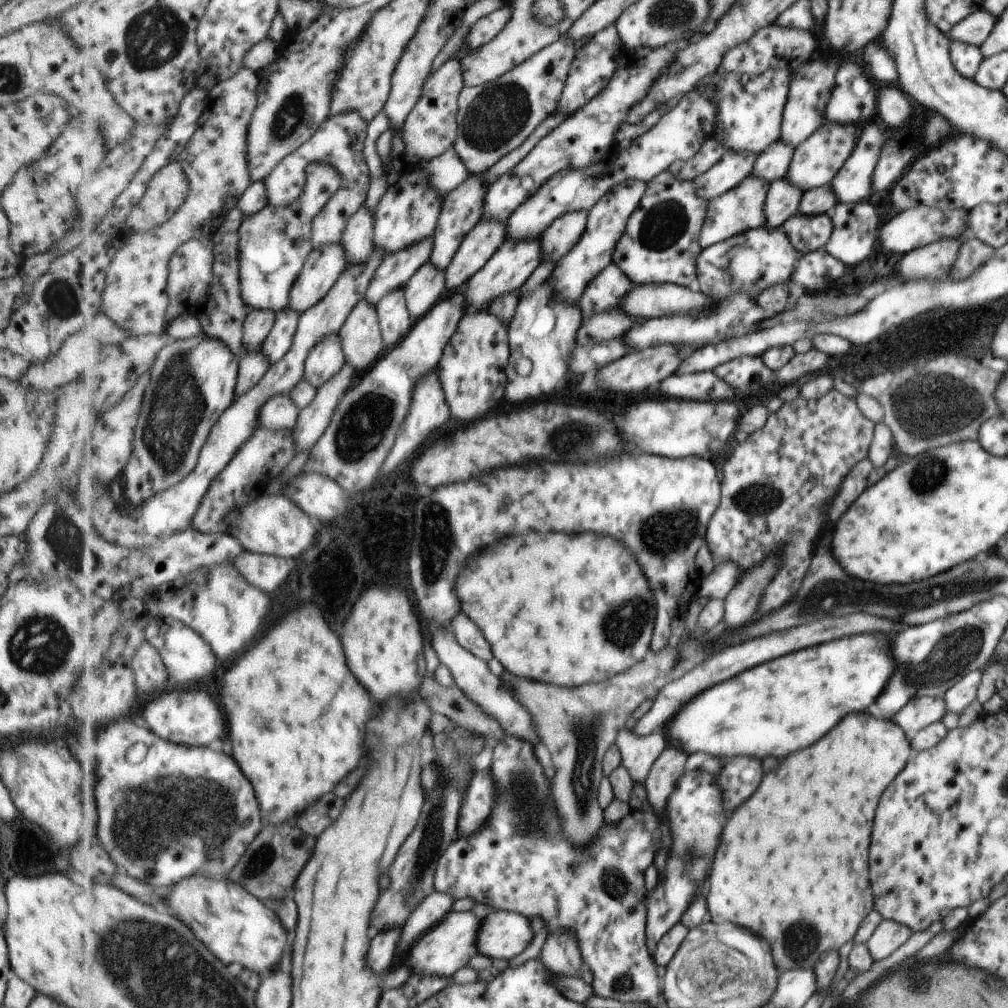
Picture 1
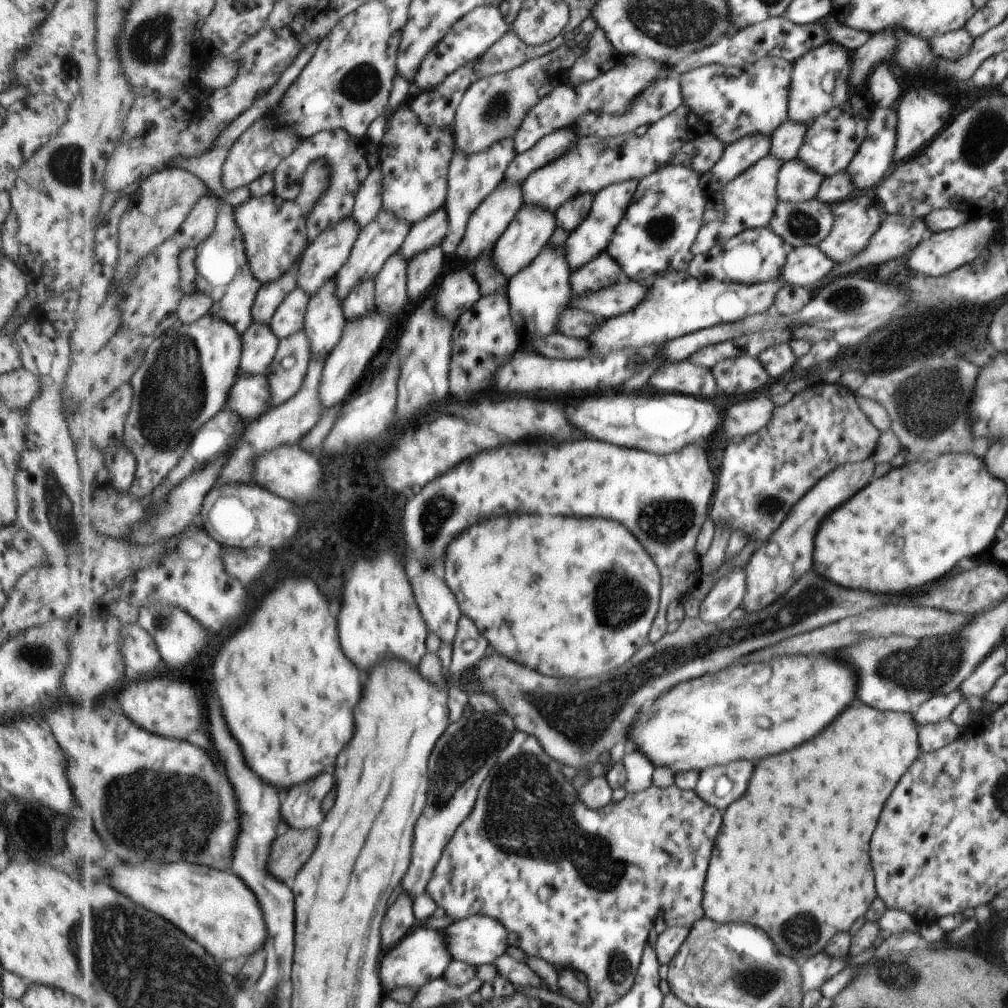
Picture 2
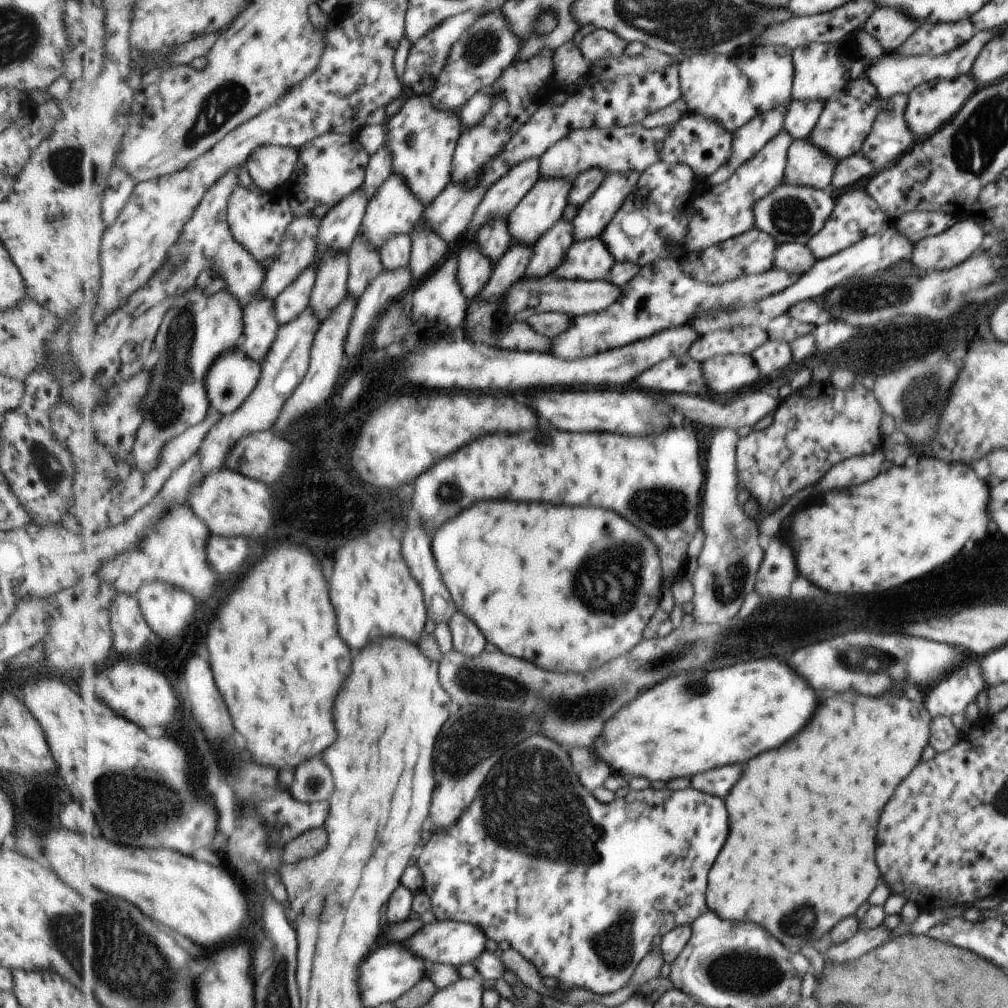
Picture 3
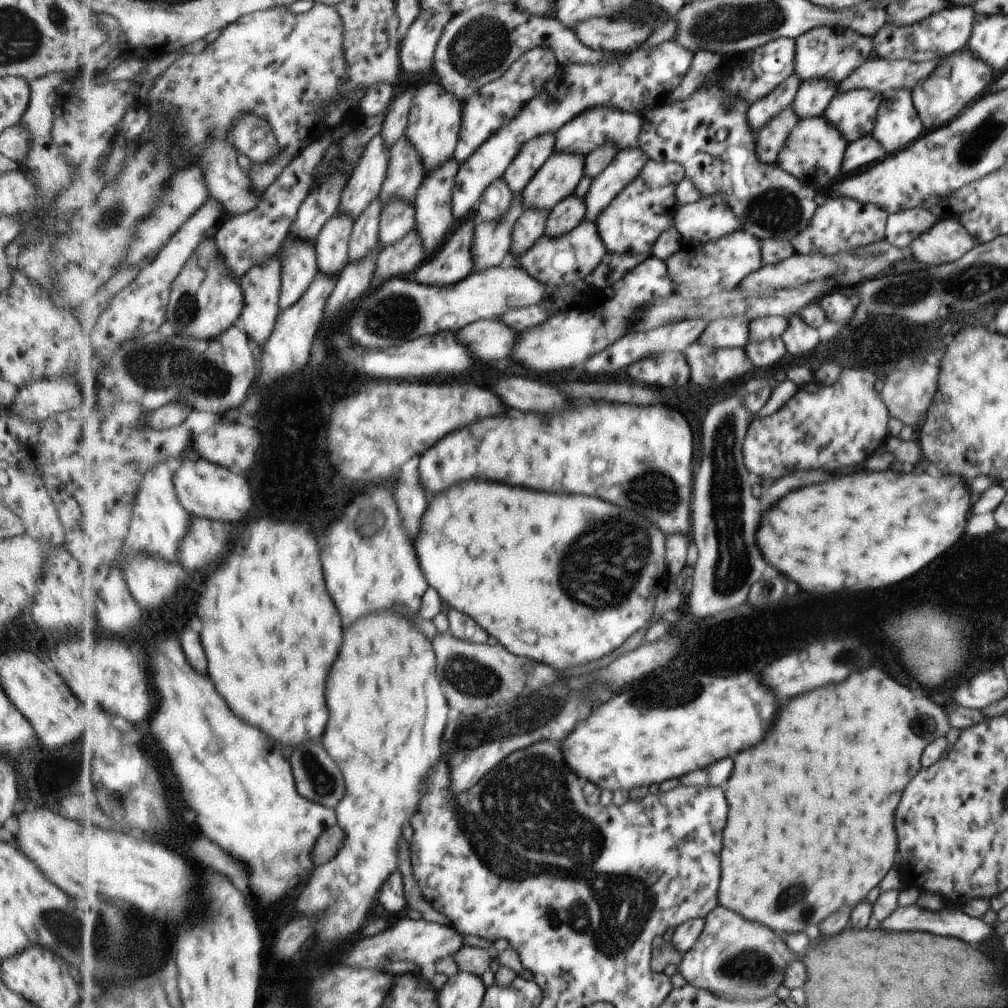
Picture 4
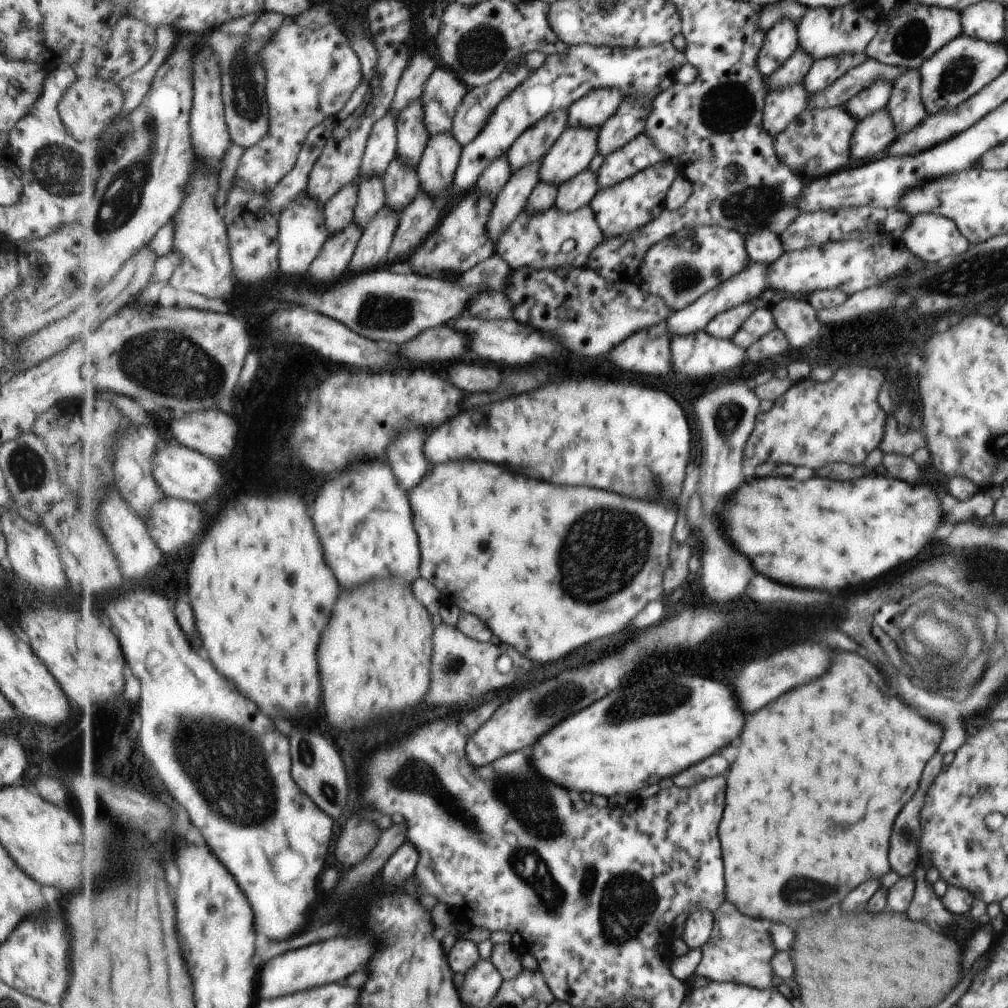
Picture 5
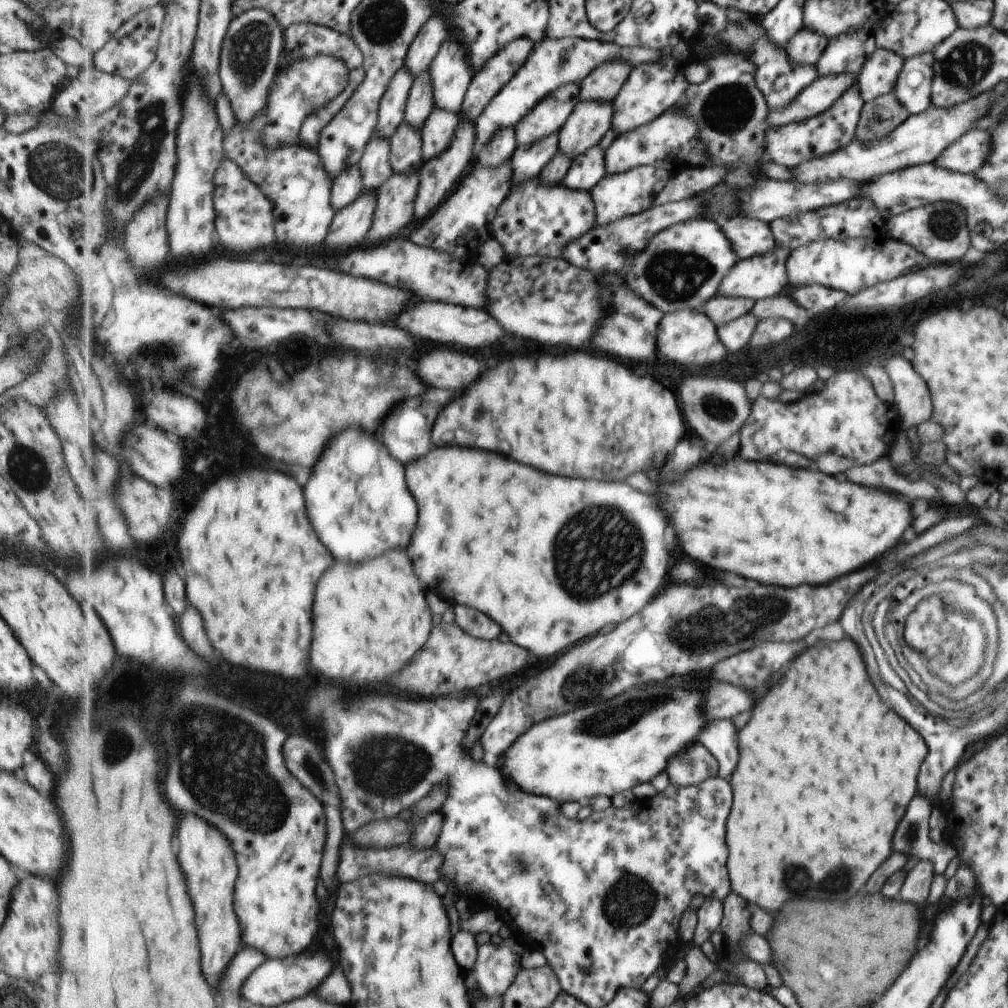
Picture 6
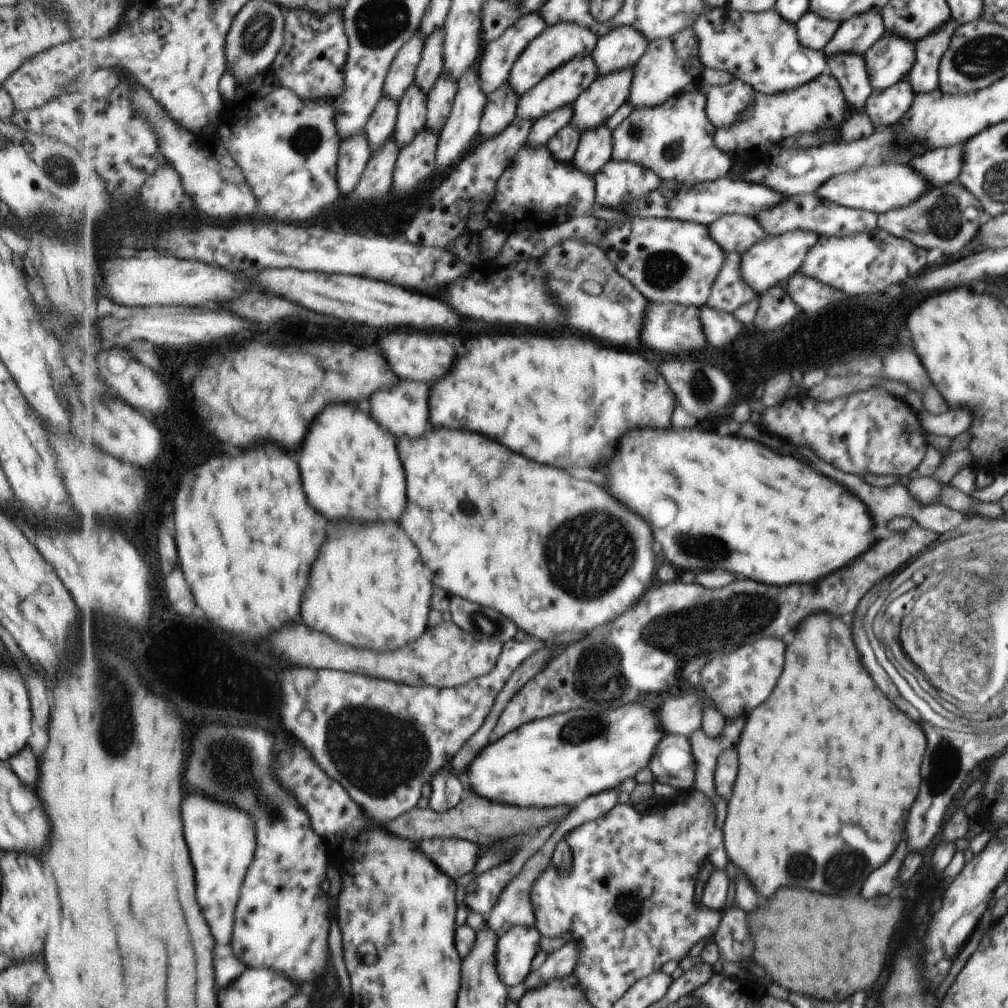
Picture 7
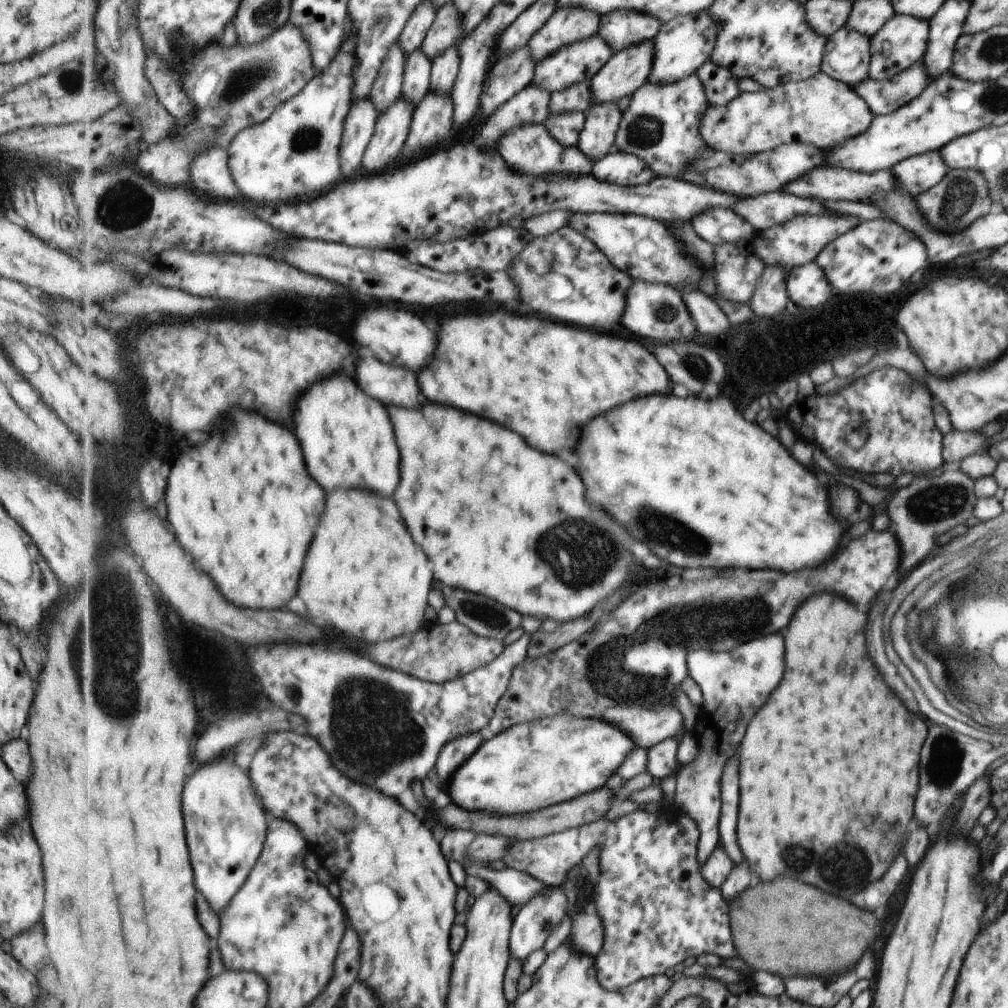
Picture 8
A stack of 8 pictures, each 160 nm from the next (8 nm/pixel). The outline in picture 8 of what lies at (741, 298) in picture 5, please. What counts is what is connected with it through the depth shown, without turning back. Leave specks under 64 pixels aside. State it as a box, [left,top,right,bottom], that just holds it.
[748,213,860,272]

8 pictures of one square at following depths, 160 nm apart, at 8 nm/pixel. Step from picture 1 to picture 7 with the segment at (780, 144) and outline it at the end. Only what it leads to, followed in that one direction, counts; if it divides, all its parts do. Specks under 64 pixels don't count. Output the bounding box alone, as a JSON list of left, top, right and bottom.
[822,9,885,56]

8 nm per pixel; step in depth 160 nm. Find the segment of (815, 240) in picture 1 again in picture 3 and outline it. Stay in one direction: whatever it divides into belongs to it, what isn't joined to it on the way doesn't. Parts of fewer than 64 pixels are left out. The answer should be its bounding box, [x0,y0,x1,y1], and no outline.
[752,180,834,243]

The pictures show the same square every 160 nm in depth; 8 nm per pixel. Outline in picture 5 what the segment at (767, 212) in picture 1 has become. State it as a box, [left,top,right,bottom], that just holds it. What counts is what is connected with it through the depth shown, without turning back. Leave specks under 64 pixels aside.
[773,106,857,184]

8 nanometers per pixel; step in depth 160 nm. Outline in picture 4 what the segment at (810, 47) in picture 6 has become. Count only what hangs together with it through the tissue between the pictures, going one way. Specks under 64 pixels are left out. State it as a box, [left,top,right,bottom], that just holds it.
[747,72,800,132]

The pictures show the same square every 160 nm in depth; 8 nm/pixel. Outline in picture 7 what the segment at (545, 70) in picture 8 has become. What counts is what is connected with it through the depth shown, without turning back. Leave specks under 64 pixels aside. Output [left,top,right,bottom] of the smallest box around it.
[517,54,600,120]

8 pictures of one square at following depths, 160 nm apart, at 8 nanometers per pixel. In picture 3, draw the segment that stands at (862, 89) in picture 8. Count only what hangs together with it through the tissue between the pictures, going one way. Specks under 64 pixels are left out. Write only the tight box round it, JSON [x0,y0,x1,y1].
[829,153,874,190]

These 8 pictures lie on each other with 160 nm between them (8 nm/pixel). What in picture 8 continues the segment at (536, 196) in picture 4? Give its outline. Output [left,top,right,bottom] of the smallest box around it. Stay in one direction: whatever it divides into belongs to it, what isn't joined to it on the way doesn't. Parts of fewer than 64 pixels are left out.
[591,38,656,103]

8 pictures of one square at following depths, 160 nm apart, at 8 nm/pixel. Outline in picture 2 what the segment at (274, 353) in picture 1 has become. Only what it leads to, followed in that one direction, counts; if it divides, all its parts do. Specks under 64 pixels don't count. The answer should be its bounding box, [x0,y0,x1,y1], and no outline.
[270,286,310,340]

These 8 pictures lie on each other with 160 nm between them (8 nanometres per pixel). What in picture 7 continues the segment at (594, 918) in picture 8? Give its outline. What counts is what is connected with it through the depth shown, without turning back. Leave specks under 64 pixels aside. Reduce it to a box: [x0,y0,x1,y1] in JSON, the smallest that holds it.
[525,941,580,991]

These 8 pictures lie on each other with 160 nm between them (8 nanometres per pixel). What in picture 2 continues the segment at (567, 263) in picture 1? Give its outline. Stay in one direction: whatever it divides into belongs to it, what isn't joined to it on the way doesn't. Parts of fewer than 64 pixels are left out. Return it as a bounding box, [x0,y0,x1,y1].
[565,179,638,270]

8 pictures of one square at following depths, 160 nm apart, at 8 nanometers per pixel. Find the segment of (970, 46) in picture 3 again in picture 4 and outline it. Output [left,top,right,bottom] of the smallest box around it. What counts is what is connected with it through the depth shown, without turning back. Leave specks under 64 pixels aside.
[836,55,939,95]

